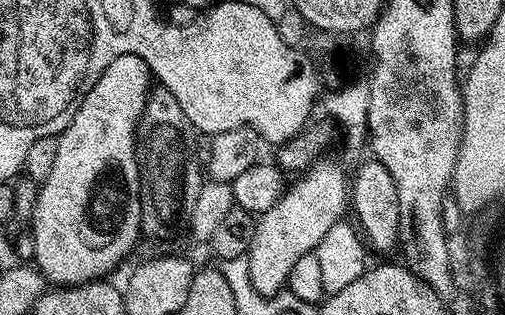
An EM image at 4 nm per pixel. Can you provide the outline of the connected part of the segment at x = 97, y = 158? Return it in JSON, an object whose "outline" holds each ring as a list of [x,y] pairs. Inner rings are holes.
{"outline":[[[129,54],[128,56],[116,56],[108,68],[104,68],[104,76],[92,84],[92,88],[84,96],[72,124],[57,135],[58,147],[56,148],[56,161],[52,164],[52,172],[48,172],[46,179],[38,187],[38,199],[36,200],[34,217],[32,219],[32,233],[34,236],[33,265],[39,274],[46,279],[47,283],[55,287],[80,286],[83,282],[93,282],[107,277],[109,270],[114,270],[130,254],[130,249],[137,244],[142,234],[142,213],[140,212],[140,196],[138,195],[138,161],[134,151],[134,133],[138,127],[140,116],[144,112],[146,95],[152,89],[152,75],[148,64],[140,56]]]}

